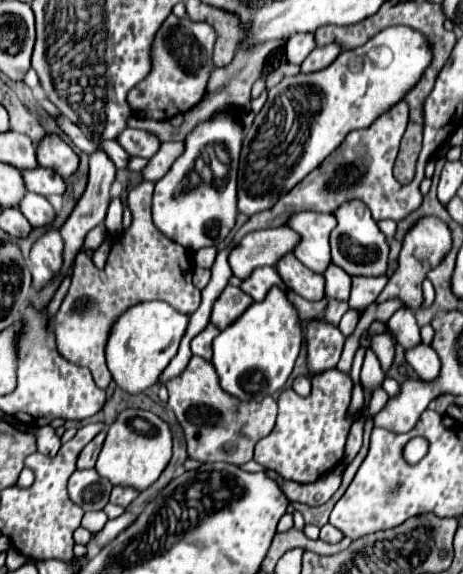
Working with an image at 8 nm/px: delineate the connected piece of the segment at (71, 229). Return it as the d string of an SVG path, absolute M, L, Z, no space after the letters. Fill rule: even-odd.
M98 148L94 150L94 154L90 154L90 178L88 178L88 186L86 186L86 192L82 194L82 198L78 200L74 212L70 214L70 218L66 220L66 224L60 228L60 234L64 238L64 272L62 276L66 274L66 270L70 268L74 256L78 254L78 250L82 248L82 242L84 242L84 236L98 224L104 222L106 218L106 210L108 210L108 204L110 204L110 186L112 182L116 180L116 166L114 162L110 162L110 156Z

